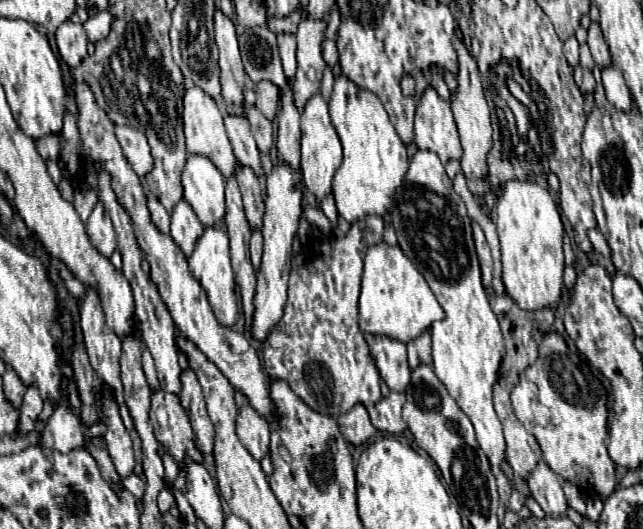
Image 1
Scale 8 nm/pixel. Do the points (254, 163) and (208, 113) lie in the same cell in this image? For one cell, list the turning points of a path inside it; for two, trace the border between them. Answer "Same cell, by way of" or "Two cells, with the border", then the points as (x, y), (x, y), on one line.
Two cells, with the border (224, 112), (224, 125), (226, 128), (226, 133), (228, 134), (228, 139), (232, 144), (234, 155), (237, 159), (237, 166)

